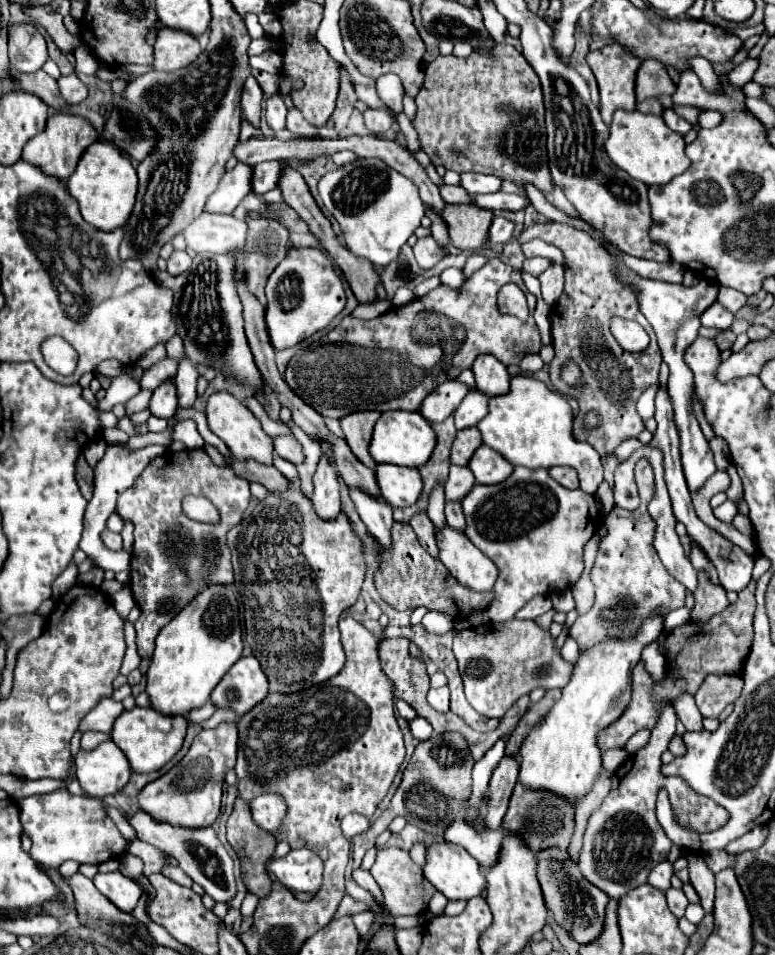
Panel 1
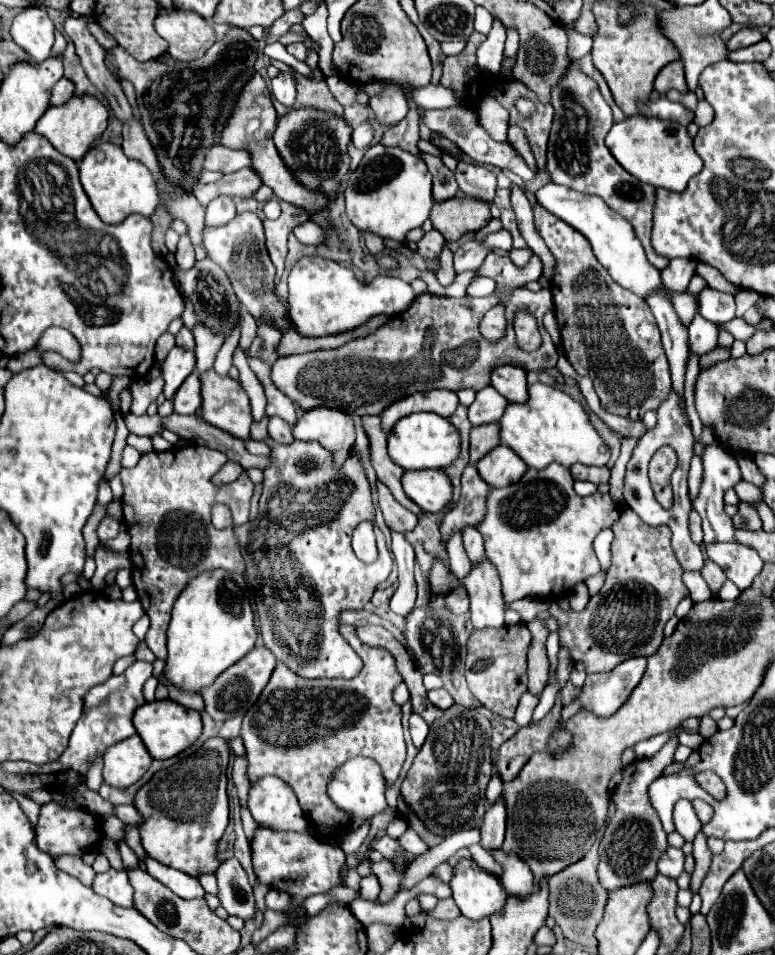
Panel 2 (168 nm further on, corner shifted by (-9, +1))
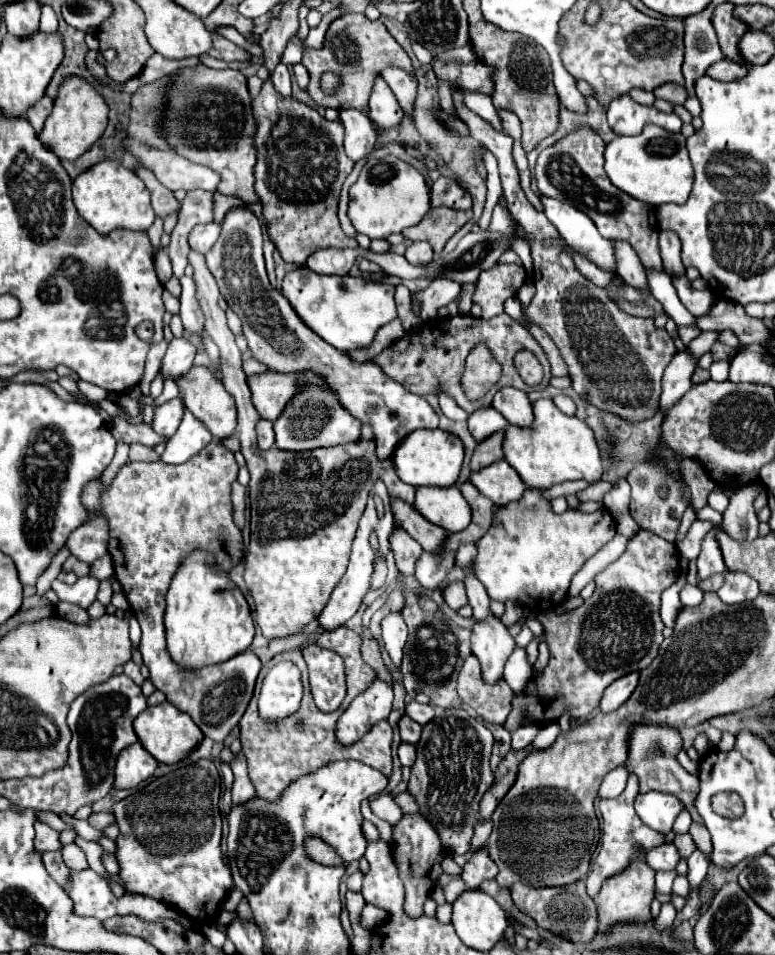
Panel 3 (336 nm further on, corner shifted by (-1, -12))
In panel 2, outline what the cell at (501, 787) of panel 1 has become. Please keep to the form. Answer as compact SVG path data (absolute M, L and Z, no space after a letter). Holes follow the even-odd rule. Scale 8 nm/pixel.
M502 798L486 810L486 816L480 824L480 846L484 850L500 850L506 830L506 810Z

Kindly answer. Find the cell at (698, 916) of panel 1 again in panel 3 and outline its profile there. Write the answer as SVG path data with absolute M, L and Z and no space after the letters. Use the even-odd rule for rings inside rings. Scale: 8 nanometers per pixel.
M694 851L690 857L688 857L688 883L690 883L690 893L694 893L694 889L702 883L702 879L706 877L708 873L708 861L704 859L704 855L700 851Z

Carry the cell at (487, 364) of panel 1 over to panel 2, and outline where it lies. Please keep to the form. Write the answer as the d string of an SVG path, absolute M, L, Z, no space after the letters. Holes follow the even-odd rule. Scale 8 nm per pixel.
M504 366L496 368L492 376L492 386L508 400L516 404L524 404L528 400L528 384L526 384L526 370L518 366Z

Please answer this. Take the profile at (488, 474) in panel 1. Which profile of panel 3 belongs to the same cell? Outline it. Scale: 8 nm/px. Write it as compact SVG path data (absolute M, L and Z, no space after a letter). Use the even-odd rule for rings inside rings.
M502 459L494 465L488 465L486 469L480 469L470 475L470 483L488 499L494 501L494 505L506 505L510 501L516 501L522 497L526 485L520 479L520 475Z

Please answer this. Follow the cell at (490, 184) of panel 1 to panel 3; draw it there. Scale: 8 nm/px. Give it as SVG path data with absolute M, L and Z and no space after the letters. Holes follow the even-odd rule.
M440 177L432 185L432 207L440 205L450 209L472 209L472 197L456 179Z

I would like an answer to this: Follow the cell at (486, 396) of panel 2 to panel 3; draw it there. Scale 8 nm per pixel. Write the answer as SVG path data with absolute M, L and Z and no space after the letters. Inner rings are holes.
M480 407L468 417L468 431L476 441L486 439L488 435L502 431L508 425L508 421L494 411L494 407Z

